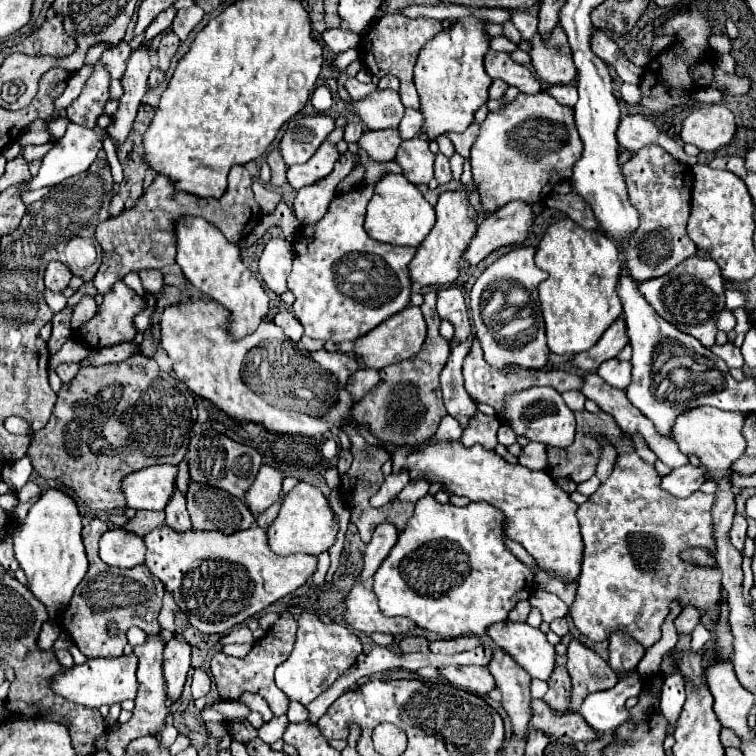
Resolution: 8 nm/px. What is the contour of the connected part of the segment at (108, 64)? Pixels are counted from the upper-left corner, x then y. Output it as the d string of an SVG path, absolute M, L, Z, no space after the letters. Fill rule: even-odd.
M120 42L118 48L108 48L100 62L104 66L104 70L112 76L112 78L122 78L124 76L124 70L126 70L126 62L128 62L128 56L130 56L130 46L126 42Z

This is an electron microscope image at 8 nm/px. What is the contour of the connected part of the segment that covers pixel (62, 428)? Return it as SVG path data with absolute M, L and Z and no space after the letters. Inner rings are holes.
M136 354L136 356L132 356L124 362L118 362L118 364L104 364L104 366L96 366L96 368L94 366L80 368L80 372L76 374L76 378L72 382L62 384L62 388L58 392L56 406L54 406L52 416L50 416L50 422L32 436L28 456L32 460L32 468L38 472L38 476L42 476L44 480L56 480L56 482L68 486L70 490L74 490L78 494L78 498L86 506L90 506L94 510L124 510L126 500L122 498L122 488L120 488L122 478L132 474L132 472L138 472L146 466L154 466L154 464L180 464L180 460L186 456L188 442L190 442L190 432L192 432L194 424L196 424L196 402L194 402L192 392L182 382L178 382L178 378L174 378L174 374L168 374L168 372L160 370L154 358L146 358L142 354Z

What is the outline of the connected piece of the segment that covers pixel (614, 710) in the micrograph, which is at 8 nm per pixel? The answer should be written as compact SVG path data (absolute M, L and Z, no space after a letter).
M638 672L622 676L610 690L588 694L582 702L580 714L600 734L612 734L618 726L630 722L630 712L624 708L626 698L642 692L642 676Z

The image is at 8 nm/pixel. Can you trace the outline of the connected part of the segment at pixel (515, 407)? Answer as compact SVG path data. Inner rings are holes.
M532 386L528 390L518 390L506 398L506 418L502 420L508 428L516 432L516 436L526 436L528 440L542 442L546 446L566 448L574 442L574 414L564 404L562 396L552 390L552 386Z

